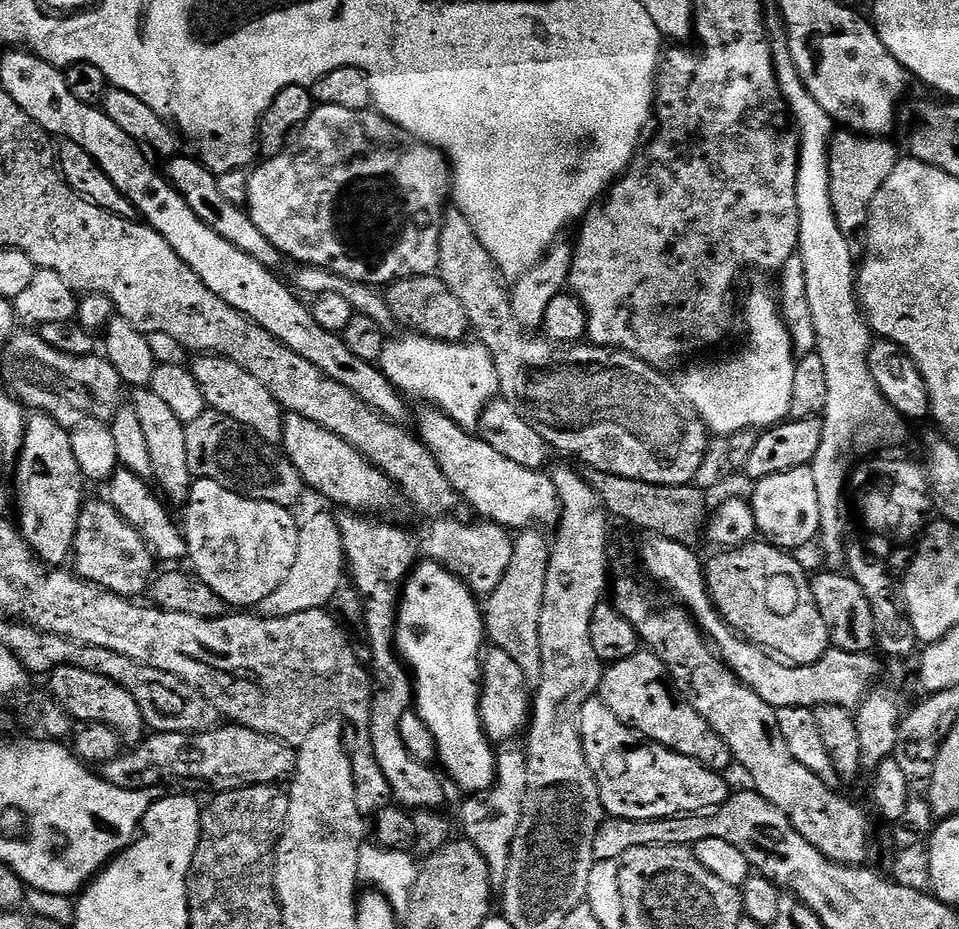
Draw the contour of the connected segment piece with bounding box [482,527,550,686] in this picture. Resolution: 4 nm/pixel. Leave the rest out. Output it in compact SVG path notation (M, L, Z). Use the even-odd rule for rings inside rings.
M535 527L525 528L513 539L510 566L506 566L506 574L502 574L498 590L491 592L482 604L487 639L495 647L506 650L506 654L518 662L532 686L540 683L542 674L542 642L538 638L538 618L542 618L542 594L546 594L550 551L549 537L544 537L540 532L543 531Z

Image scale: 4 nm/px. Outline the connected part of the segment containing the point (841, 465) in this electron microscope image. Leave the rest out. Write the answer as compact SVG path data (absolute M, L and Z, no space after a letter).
M787 47L775 49L776 77L794 127L800 133L800 165L796 179L798 218L800 219L800 256L806 276L806 295L810 302L814 331L817 334L815 352L826 366L826 406L822 413L824 429L822 444L810 465L814 486L818 490L820 536L824 552L836 560L844 552L840 541L840 503L844 500L844 483L849 483L848 467L855 456L864 456L896 436L902 418L886 402L868 369L868 351L874 339L868 321L860 311L858 299L858 264L852 261L849 237L838 226L830 198L830 153L834 139L834 121L806 90Z

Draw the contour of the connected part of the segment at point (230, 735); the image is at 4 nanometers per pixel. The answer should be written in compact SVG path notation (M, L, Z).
M224 722L217 727L207 728L205 732L152 732L145 735L139 744L121 751L110 763L103 765L102 779L119 788L137 790L152 790L155 784L168 784L171 780L189 780L192 784L205 784L212 788L213 793L263 784L280 786L291 781L296 773L296 754L297 749L293 745L278 738L258 734L258 730L250 730L241 724Z

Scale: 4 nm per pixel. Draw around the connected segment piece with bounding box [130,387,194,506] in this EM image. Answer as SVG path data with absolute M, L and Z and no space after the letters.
M151 387L138 388L131 393L130 407L138 414L138 422L145 431L146 447L150 450L151 479L169 505L187 505L188 495L194 483L190 461L186 455L186 425L152 392Z

